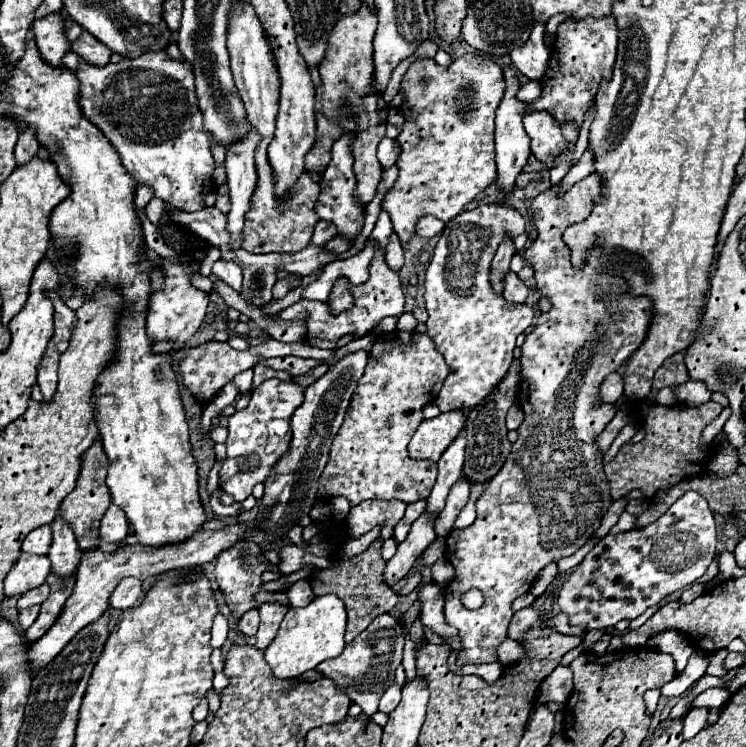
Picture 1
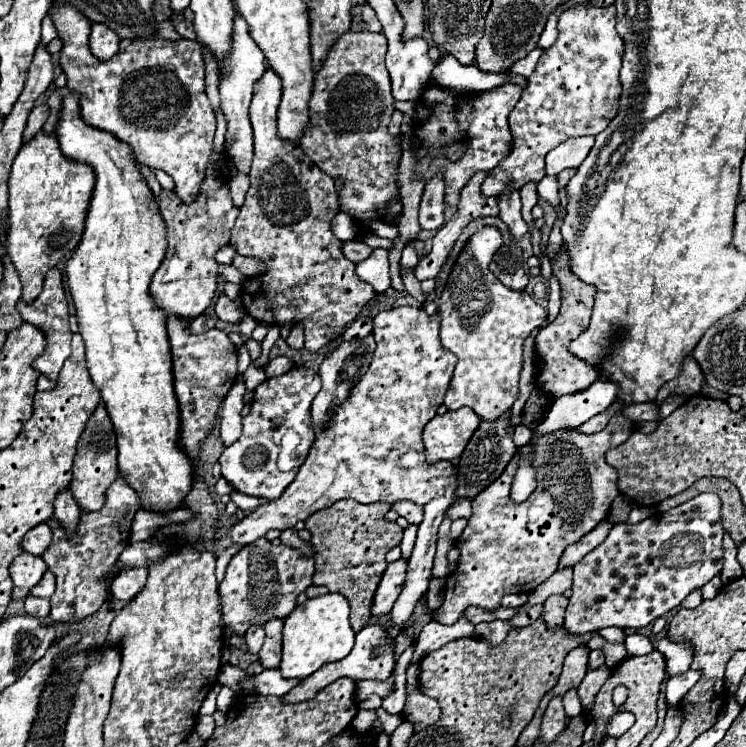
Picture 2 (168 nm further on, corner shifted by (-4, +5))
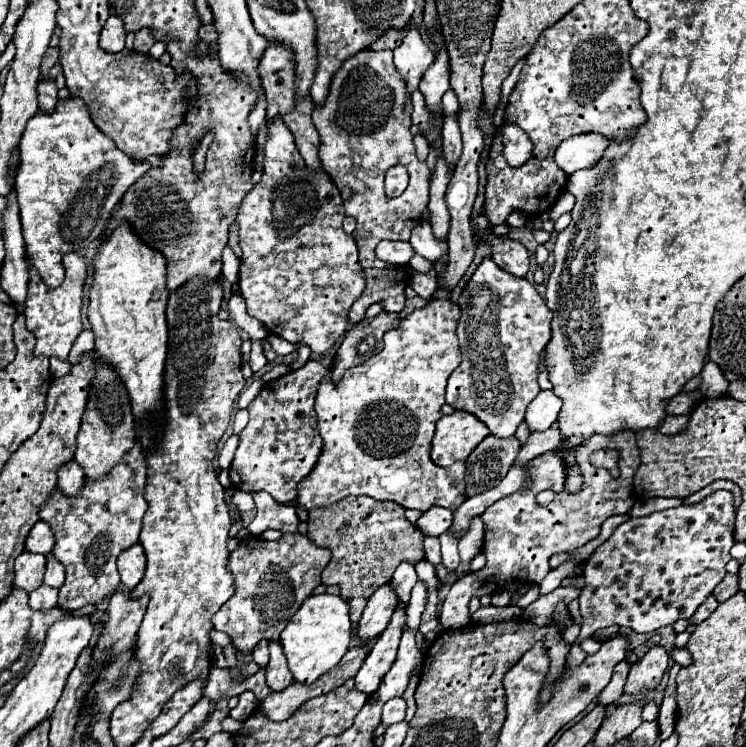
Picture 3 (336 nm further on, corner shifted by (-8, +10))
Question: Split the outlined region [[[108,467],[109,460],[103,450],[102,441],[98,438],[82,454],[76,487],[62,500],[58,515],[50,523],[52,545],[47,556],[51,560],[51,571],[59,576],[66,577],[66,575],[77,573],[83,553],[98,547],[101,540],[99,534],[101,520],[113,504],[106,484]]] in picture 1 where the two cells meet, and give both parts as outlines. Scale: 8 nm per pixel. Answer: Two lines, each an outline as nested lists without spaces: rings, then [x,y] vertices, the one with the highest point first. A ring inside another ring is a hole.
[[[98,438],[82,454],[76,487],[70,494],[66,495],[58,509],[58,515],[65,518],[66,522],[68,522],[70,529],[73,530],[76,536],[78,547],[83,550],[83,553],[97,549],[101,540],[99,534],[101,520],[110,505],[113,504],[108,485],[106,484],[108,467],[109,460],[103,450],[102,441]]]
[[[56,515],[54,521],[50,523],[50,529],[52,545],[47,556],[51,560],[51,571],[63,577],[77,573],[83,550],[78,547],[73,530],[70,529],[65,518],[59,515]]]

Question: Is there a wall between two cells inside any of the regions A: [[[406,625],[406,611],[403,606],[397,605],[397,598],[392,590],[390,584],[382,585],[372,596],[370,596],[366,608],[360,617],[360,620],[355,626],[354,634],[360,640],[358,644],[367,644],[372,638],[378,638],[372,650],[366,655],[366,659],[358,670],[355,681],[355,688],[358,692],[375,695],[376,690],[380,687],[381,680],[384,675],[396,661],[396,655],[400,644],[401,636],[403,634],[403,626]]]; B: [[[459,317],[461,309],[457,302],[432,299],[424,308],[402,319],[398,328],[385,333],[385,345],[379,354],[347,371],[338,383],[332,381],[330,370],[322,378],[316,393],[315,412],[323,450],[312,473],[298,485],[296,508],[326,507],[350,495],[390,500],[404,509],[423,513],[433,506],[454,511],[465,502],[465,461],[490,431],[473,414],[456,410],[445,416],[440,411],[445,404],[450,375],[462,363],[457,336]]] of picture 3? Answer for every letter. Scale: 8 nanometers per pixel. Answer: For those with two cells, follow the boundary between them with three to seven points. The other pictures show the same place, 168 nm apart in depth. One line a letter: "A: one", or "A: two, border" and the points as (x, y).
A: two, border (398, 606), (393, 611), (387, 626), (377, 637)
B: two, border (443, 415), (435, 423), (430, 457), (440, 466), (459, 459), (464, 461)

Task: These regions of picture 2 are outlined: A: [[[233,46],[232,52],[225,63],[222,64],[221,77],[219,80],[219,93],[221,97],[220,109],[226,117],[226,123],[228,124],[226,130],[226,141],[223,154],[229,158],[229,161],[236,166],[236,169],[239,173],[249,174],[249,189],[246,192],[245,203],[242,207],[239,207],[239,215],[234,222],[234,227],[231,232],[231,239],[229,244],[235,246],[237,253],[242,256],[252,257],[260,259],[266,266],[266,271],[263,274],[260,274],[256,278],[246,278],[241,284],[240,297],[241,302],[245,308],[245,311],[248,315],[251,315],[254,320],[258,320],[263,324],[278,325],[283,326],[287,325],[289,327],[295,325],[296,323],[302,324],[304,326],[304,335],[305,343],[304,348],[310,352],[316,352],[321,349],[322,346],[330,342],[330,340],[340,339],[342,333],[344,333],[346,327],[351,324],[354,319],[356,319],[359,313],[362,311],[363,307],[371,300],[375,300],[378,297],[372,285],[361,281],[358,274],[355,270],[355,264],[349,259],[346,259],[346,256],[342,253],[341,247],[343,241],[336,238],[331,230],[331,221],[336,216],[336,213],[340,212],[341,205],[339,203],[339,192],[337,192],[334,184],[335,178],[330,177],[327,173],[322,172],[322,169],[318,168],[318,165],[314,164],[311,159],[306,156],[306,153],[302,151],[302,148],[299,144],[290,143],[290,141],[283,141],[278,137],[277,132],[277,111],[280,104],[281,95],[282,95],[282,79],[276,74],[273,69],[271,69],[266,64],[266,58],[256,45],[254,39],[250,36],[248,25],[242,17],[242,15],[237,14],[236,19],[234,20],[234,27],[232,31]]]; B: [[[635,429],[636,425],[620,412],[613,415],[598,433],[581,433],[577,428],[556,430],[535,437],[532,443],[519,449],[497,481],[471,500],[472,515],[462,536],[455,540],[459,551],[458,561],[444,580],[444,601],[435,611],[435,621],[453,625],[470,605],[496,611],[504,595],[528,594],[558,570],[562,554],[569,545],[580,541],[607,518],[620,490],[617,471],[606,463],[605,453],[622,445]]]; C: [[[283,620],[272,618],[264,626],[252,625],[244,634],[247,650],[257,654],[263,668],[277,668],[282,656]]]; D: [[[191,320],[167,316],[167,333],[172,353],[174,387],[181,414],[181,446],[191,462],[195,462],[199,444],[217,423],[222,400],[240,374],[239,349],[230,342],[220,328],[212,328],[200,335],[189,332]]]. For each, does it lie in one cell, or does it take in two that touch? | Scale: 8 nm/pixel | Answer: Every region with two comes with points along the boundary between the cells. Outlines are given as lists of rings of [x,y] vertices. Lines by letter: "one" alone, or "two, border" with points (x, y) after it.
A: two, border (267, 66), (252, 84), (253, 92), (248, 107), (253, 140), (249, 173)
B: two, border (532, 443), (531, 465), (535, 470), (536, 486), (520, 503), (509, 497), (519, 450)
C: two, border (264, 626), (263, 642), (257, 653)
D: one

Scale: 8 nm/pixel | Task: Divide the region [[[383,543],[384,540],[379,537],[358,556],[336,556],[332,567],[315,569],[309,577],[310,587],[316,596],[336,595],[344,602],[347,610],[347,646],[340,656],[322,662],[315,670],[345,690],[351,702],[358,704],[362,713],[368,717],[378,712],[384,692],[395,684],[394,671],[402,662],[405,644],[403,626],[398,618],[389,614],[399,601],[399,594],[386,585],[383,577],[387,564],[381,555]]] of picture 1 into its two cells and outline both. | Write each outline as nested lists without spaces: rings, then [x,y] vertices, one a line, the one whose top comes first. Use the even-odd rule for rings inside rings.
[[[379,537],[358,556],[353,558],[336,556],[335,564],[332,567],[315,569],[309,577],[310,587],[316,596],[333,594],[344,602],[347,610],[346,643],[352,642],[358,634],[366,630],[374,618],[381,616],[381,614],[389,614],[399,601],[399,594],[386,585],[383,577],[387,564],[381,555],[383,543],[384,540]]]
[[[381,614],[352,642],[347,643],[340,656],[322,662],[315,670],[337,683],[337,686],[345,690],[351,702],[358,704],[362,708],[362,713],[370,717],[378,712],[384,692],[395,684],[394,671],[402,662],[404,640],[403,626],[398,622],[398,618],[391,614]]]

